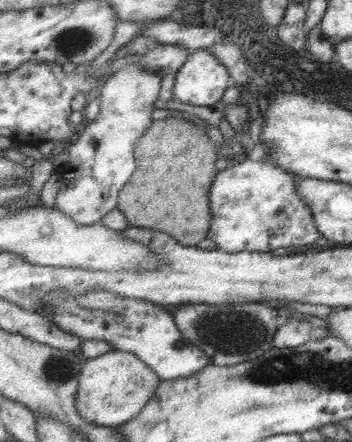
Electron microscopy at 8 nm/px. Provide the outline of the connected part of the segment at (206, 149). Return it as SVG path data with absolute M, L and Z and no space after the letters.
M159 119L153 121L147 131L135 141L135 171L129 181L119 190L117 207L127 217L133 227L149 227L157 231L169 233L181 245L195 246L206 237L209 227L209 207L207 207L207 189L211 179L215 177L215 146L205 134L204 128L193 125L184 119Z

